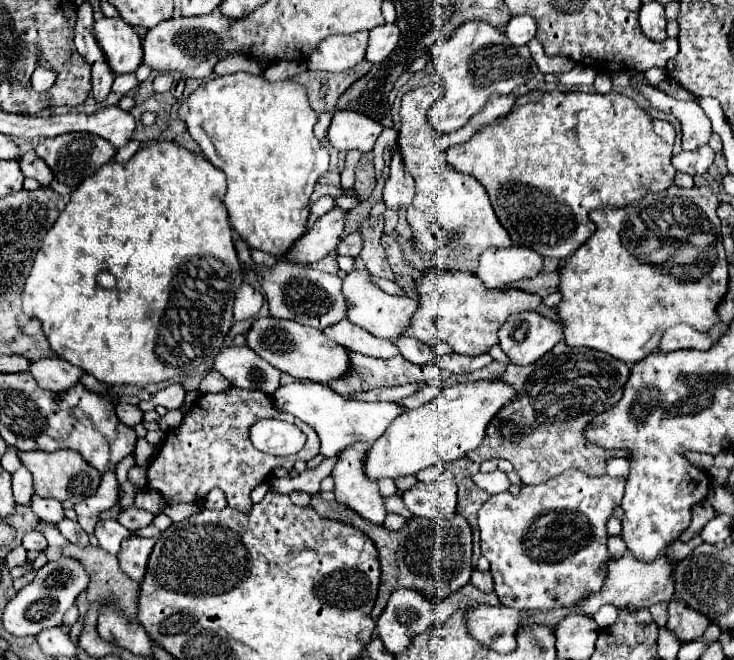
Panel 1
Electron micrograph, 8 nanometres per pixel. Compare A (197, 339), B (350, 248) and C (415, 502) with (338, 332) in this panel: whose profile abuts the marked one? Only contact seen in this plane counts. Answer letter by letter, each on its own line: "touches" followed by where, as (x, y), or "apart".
A: apart
B: apart
C: apart

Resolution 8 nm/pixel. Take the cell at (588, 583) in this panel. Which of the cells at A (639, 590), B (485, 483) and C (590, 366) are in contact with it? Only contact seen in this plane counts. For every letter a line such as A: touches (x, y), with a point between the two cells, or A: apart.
A: touches (602, 585)
B: touches (500, 493)
C: touches (562, 472)

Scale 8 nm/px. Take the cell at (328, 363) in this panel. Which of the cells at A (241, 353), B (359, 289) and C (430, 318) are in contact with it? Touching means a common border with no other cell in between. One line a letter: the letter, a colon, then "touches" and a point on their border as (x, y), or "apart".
A: touches (264, 359)
B: apart
C: apart

